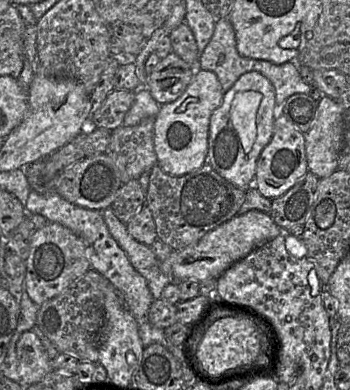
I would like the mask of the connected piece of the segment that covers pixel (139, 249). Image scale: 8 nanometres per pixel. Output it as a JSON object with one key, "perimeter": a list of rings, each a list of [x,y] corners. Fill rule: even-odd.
{"perimeter":[[[111,207],[102,211],[103,219],[111,236],[127,254],[132,266],[144,277],[154,299],[161,299],[161,294],[169,284],[168,276],[160,269],[160,261],[150,246],[135,240],[114,214]]]}

